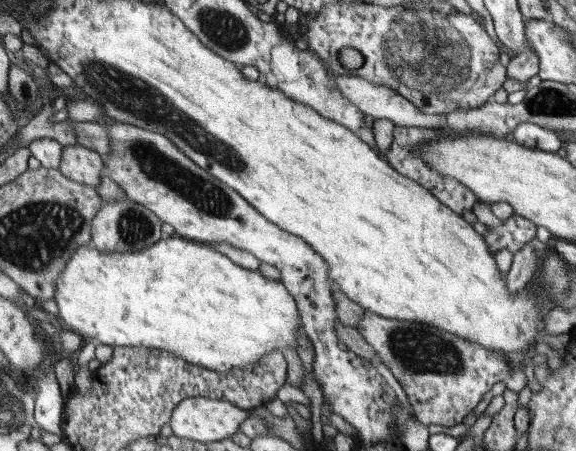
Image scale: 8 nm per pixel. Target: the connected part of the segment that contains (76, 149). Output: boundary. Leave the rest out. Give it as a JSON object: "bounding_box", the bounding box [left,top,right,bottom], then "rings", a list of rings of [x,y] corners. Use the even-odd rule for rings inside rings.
{"bounding_box":[58,144,104,188],"rings":[[[76,144],[76,146],[62,148],[60,152],[58,172],[62,172],[62,176],[70,178],[72,182],[96,188],[102,170],[104,170],[102,156],[96,154],[94,150],[86,150]]]}

